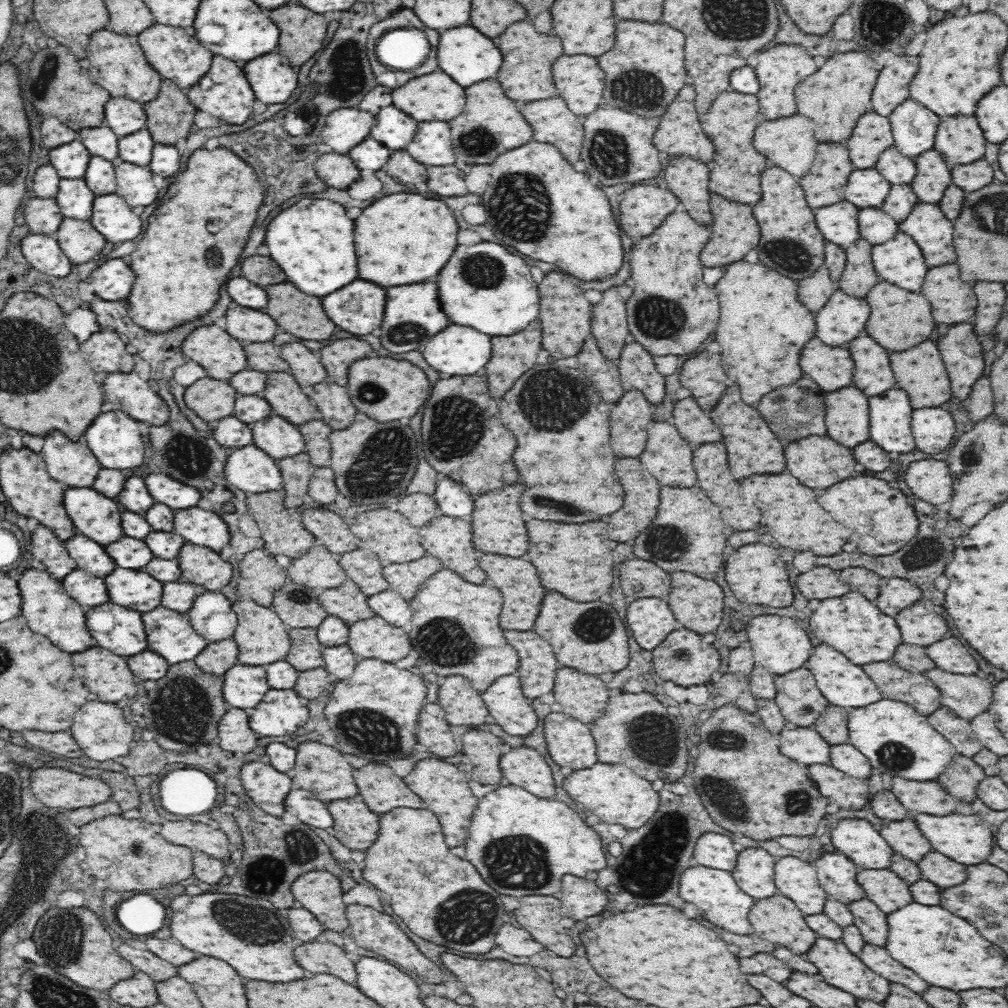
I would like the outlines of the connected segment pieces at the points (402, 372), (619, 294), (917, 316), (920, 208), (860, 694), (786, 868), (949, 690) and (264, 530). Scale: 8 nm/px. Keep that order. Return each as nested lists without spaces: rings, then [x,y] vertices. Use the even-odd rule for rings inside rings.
[[[376,356],[354,362],[350,366],[348,390],[356,408],[376,418],[378,422],[412,418],[414,414],[418,414],[420,406],[426,404],[426,400],[430,398],[430,382],[424,370],[406,360],[394,360],[392,357]]]
[[[616,286],[602,294],[602,300],[594,304],[592,316],[592,332],[596,336],[598,346],[604,356],[610,360],[618,360],[622,348],[630,343],[630,332],[626,330],[626,300],[630,298],[632,288]],[[628,338],[628,342],[626,342]]]
[[[880,282],[868,291],[866,300],[872,308],[872,316],[868,320],[866,330],[888,350],[894,350],[894,352],[908,350],[924,342],[922,338],[928,338],[934,332],[932,306],[920,292],[906,292],[906,290],[900,290],[898,286],[892,286],[890,282]]]
[[[919,202],[910,212],[910,216],[899,224],[899,230],[914,237],[930,268],[956,262],[952,246],[954,228],[938,205]]]
[[[818,646],[816,652],[812,654],[812,658],[808,660],[808,670],[814,674],[820,692],[830,700],[831,704],[834,702],[834,704],[846,706],[846,708],[862,708],[862,706],[882,700],[880,690],[864,674],[864,670],[860,666],[852,664],[850,660],[846,660],[846,656],[838,650],[834,650],[832,646]]]
[[[780,857],[775,861],[775,883],[778,894],[792,899],[804,914],[824,913],[828,894],[822,890],[812,862],[796,857]]]
[[[940,668],[930,670],[928,678],[936,682],[936,686],[942,690],[942,706],[948,707],[956,716],[971,721],[978,714],[988,710],[986,702],[990,702],[992,698],[990,682],[980,680],[976,676],[948,674]]]
[[[271,490],[268,493],[260,493],[258,496],[247,495],[247,506],[250,508],[250,515],[256,520],[261,530],[261,538],[264,547],[273,556],[284,554],[291,559],[300,558],[309,548],[318,542],[315,536],[306,530],[304,522],[301,521],[300,510],[289,509],[284,505],[285,490]]]

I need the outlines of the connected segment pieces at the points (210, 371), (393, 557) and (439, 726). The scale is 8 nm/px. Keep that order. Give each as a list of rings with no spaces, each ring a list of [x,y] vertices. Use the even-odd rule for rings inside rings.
[[[202,326],[185,338],[184,354],[204,366],[207,377],[228,380],[236,372],[248,368],[246,352],[240,340],[218,326]]]
[[[386,507],[370,510],[360,514],[355,520],[350,522],[350,530],[362,538],[361,544],[372,549],[383,563],[404,563],[412,562],[426,557],[428,554],[420,542],[421,536],[416,534],[412,528],[410,520],[400,512],[392,511]],[[354,522],[354,526],[352,526]]]
[[[438,702],[428,703],[420,714],[418,726],[420,744],[424,744],[430,752],[438,754],[438,758],[454,756],[457,754],[456,742],[450,727],[444,708]]]

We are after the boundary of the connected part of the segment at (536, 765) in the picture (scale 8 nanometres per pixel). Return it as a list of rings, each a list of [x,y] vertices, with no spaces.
[[[510,748],[501,755],[502,774],[511,785],[526,789],[540,798],[552,799],[555,780],[547,759],[538,751],[527,748]]]

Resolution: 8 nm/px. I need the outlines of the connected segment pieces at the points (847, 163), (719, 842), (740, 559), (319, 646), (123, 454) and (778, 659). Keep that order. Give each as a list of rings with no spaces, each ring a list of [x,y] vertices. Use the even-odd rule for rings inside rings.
[[[820,144],[810,174],[800,178],[810,208],[840,202],[844,198],[844,184],[855,169],[842,144]]]
[[[708,831],[696,843],[694,858],[702,866],[732,871],[738,862],[738,850],[734,851],[733,840],[724,832]]]
[[[764,544],[738,548],[726,562],[726,580],[728,580],[730,588],[736,592],[736,598],[740,598],[740,602],[752,602],[752,604],[772,606],[772,608],[786,608],[794,602],[792,586],[788,582],[788,570],[780,558],[780,552],[776,548],[770,548]],[[760,578],[762,578],[762,582],[760,582]],[[744,586],[746,588],[758,586],[758,590],[752,592],[750,596],[738,596],[740,588],[744,588]]]
[[[288,628],[291,649],[285,658],[297,671],[307,671],[324,667],[323,644],[318,640],[317,629]]]
[[[104,412],[96,418],[96,422],[86,430],[86,446],[98,456],[102,468],[136,468],[144,462],[144,442],[138,421],[132,417],[128,418],[124,412]]]
[[[764,615],[754,617],[750,620],[752,624],[748,626],[748,646],[753,652],[755,662],[766,667],[773,675],[783,675],[796,670],[804,664],[804,660],[810,658],[812,654],[812,644],[808,634],[800,628],[800,624],[794,618],[784,618],[778,615]]]

